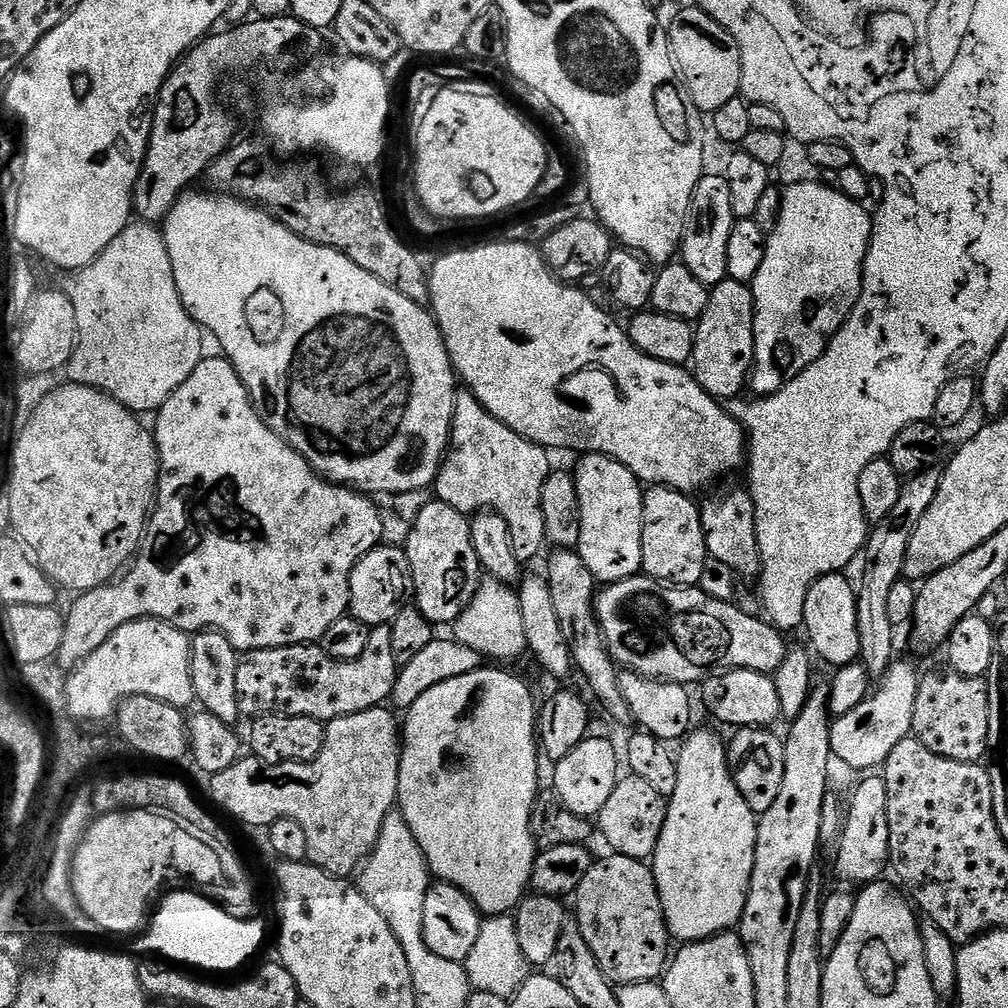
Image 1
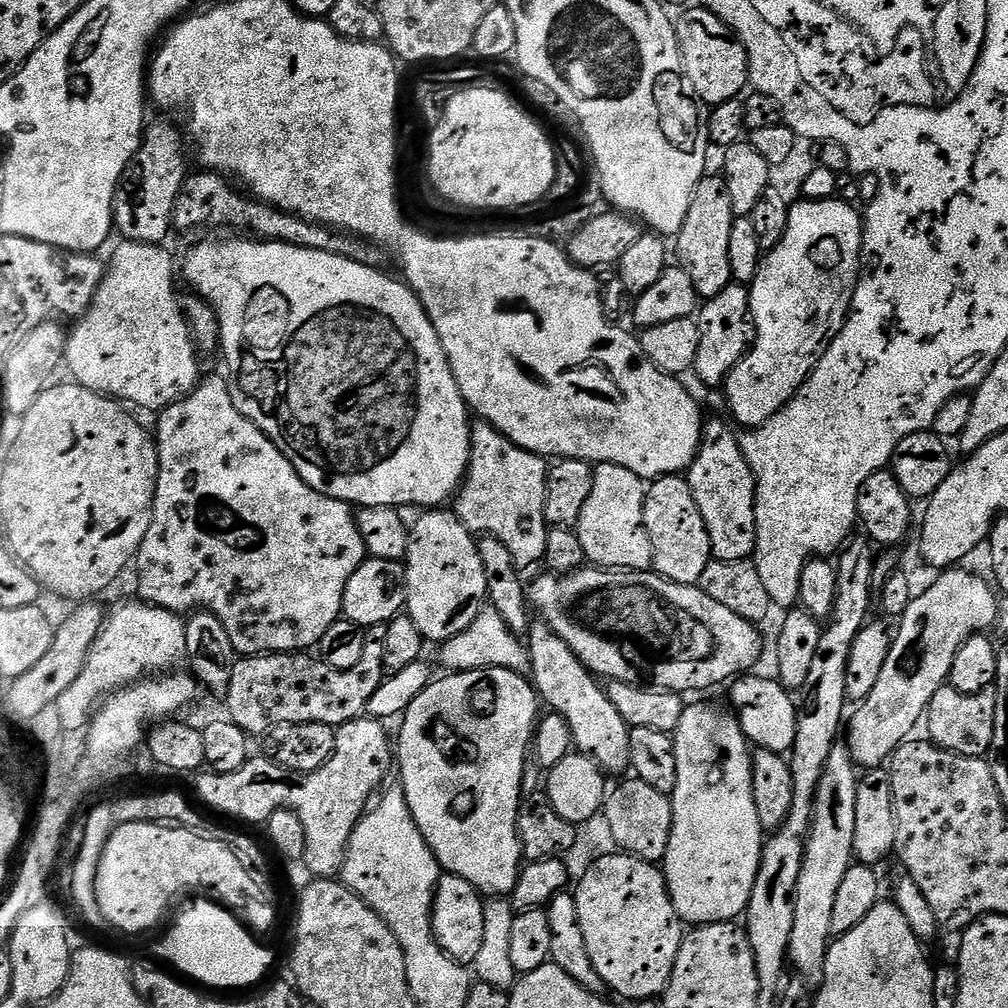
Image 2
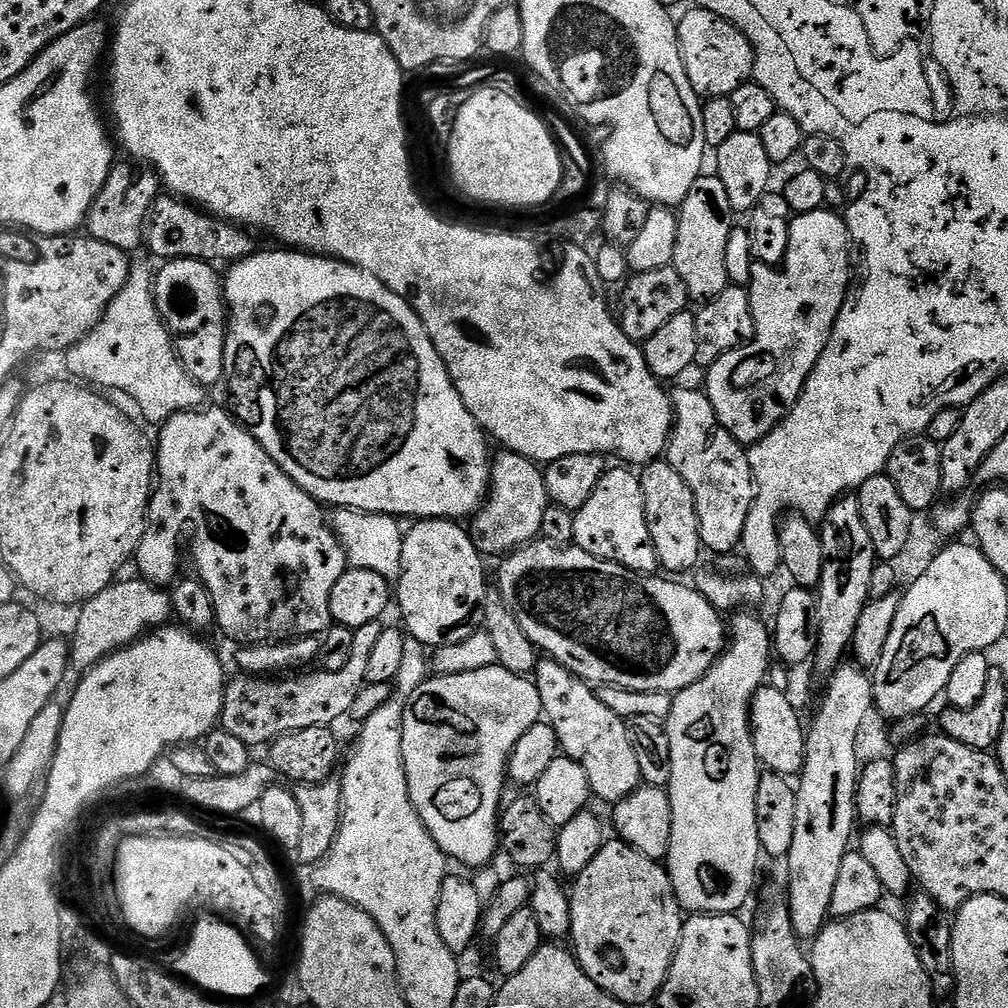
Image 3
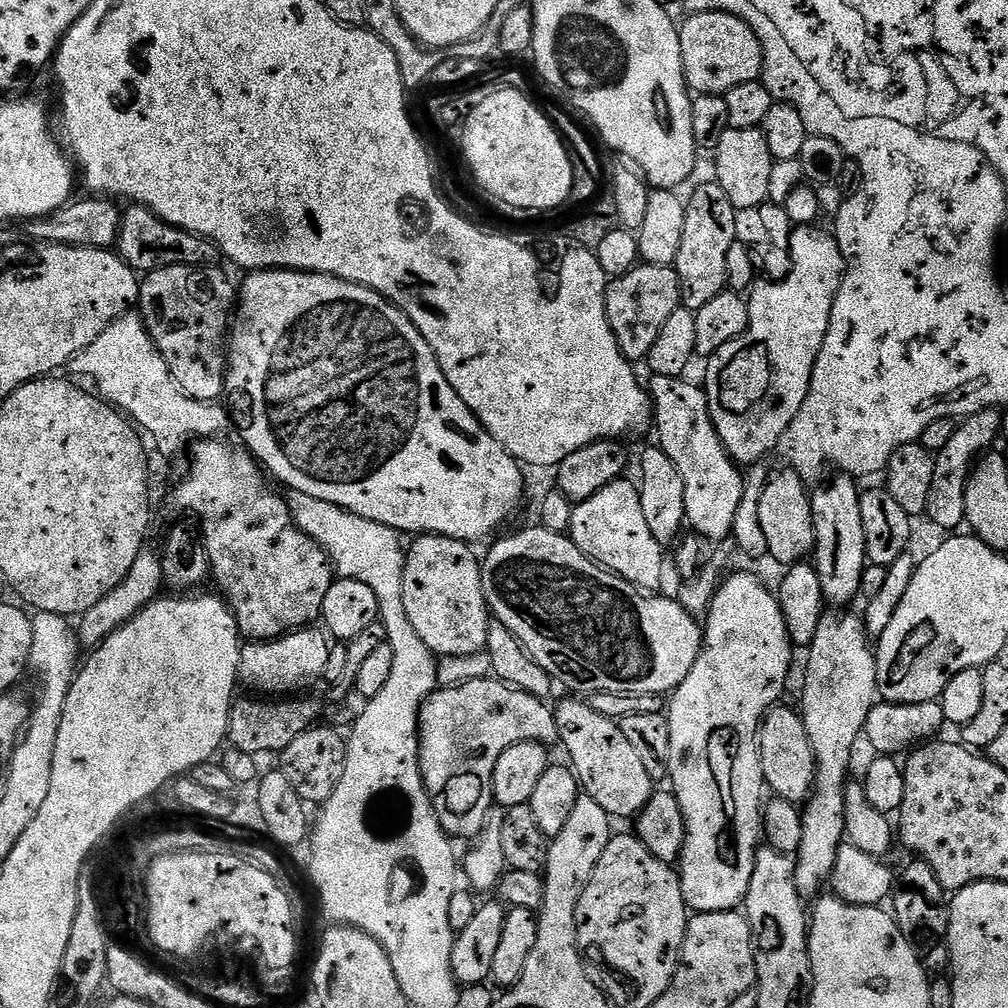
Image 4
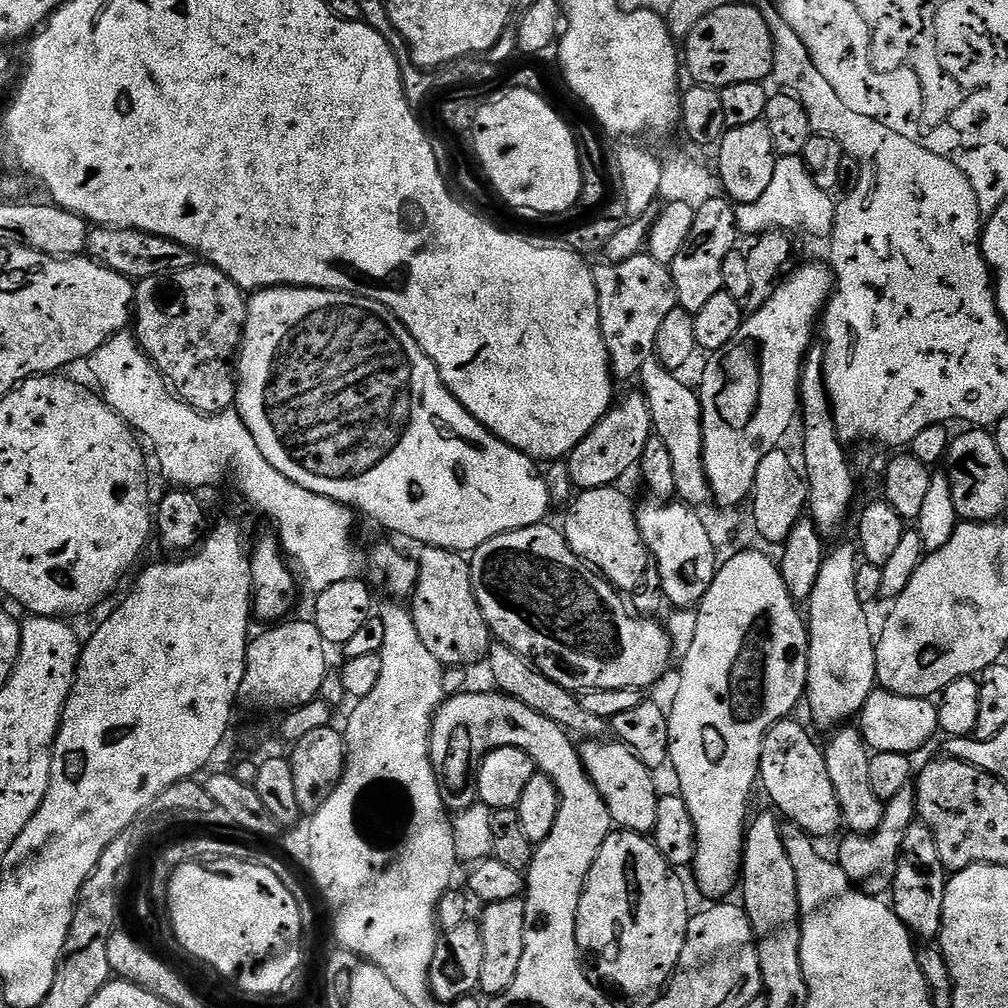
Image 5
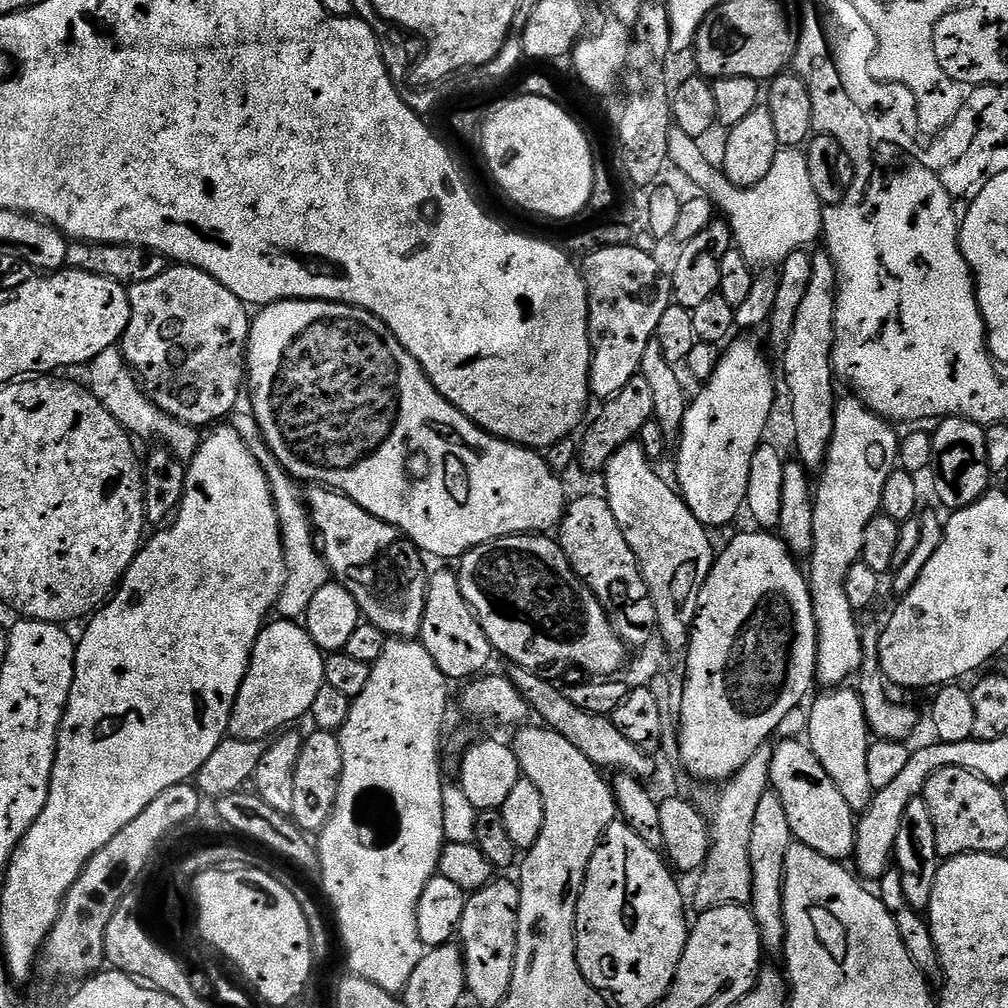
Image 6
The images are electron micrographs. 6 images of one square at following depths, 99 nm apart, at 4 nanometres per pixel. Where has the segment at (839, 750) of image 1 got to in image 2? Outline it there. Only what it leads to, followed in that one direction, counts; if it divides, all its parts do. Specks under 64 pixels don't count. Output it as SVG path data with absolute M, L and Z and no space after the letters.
M956 566L941 571L937 575L940 577L921 596L913 595L910 606L899 617L900 629L895 629L878 683L868 697L859 701L860 709L850 716L852 729L846 743L853 761L861 769L881 767L915 733L912 731L927 713L930 698L945 687L954 654L958 654L962 642L973 634L987 633L995 625L998 596L993 585L962 569Z

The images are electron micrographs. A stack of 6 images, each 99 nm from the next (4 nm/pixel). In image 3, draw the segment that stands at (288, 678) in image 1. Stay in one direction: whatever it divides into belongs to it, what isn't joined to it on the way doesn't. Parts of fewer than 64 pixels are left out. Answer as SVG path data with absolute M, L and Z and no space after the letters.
M375 620L355 629L354 654L350 654L350 662L346 662L342 670L305 671L303 674L292 674L287 678L251 674L236 674L233 680L231 677L224 686L224 705L220 711L222 728L249 746L268 746L285 732L326 728L335 725L335 720L344 720L349 715L355 698L368 684L366 665L384 627L380 620Z

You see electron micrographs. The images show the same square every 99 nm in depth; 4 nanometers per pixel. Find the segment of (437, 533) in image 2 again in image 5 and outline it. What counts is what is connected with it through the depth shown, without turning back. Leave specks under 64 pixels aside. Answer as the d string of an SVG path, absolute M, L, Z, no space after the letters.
M425 547L421 552L424 553L418 556L420 569L416 588L410 597L410 611L426 650L430 650L430 654L434 654L434 658L438 658L445 666L473 666L472 664L478 663L479 660L481 663L488 654L490 633L488 623L478 606L478 598L474 598L469 561L461 553L451 552L445 548Z

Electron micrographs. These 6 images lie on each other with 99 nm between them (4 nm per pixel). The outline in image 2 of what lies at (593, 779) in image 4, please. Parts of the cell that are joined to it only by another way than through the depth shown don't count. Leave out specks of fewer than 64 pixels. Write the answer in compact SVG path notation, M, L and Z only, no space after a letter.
M536 622L528 629L526 637L528 661L532 667L530 683L541 701L549 704L555 715L561 716L570 728L577 753L591 758L605 773L624 772L630 768L629 726L614 710L614 702L602 687L601 681L588 671L568 646L543 622Z

